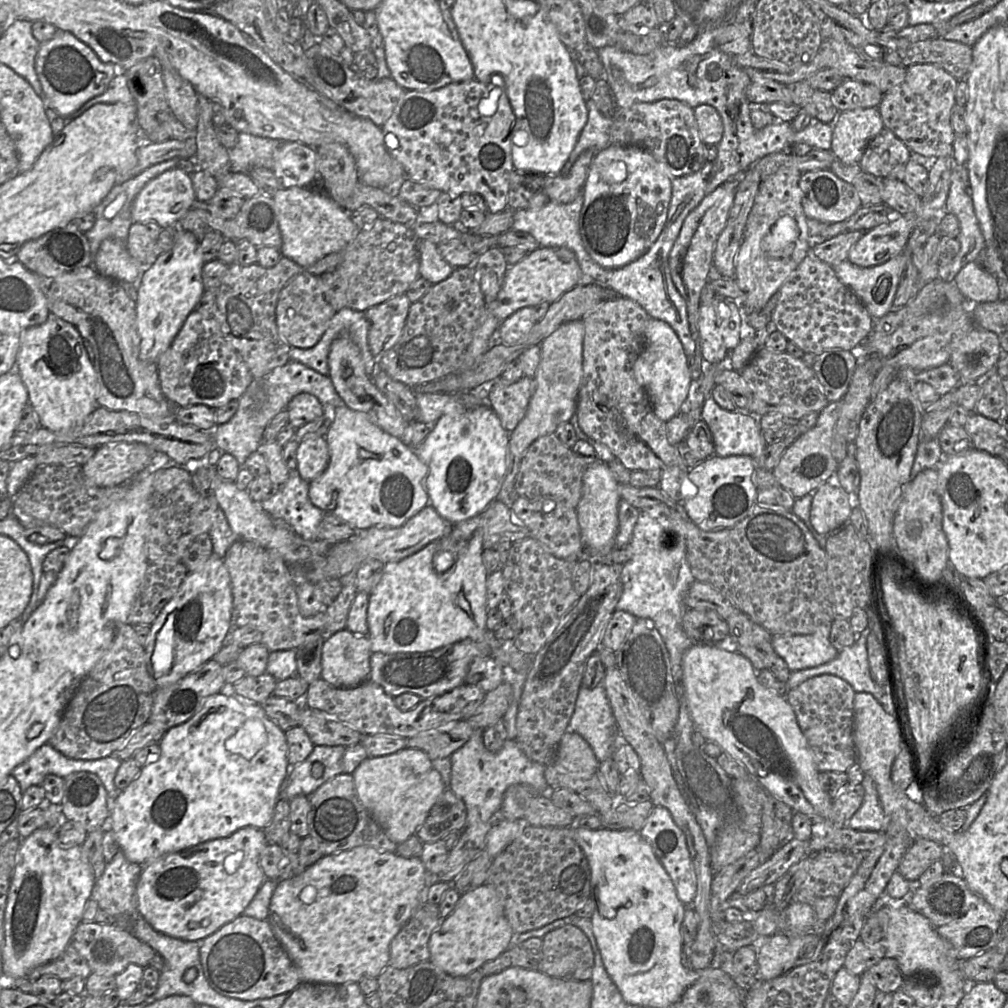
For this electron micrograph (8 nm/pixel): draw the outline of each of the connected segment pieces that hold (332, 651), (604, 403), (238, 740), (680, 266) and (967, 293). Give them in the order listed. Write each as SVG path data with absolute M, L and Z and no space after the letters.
M339 630L324 641L321 678L335 687L360 685L369 679L371 654L368 636Z
M615 296L612 297L604 302L602 302L600 305L598 305L596 308L588 312L582 319L583 325L584 325L584 342L583 342L583 370L582 370L582 382L581 387L578 393L578 403L577 403L577 410L576 415L578 417L578 423L580 425L580 428L582 431L592 439L596 440L597 442L600 442L604 445L606 445L612 453L615 455L615 457L621 461L621 463L629 470L635 471L635 470L641 470L641 471L648 471L648 470L654 470L658 469L661 471L661 479L659 481L659 488L667 494L671 499L673 499L676 502L682 502L684 503L684 500L691 498L696 495L697 488L695 486L695 491L688 492L684 488L684 480L687 477L687 474L690 470L688 468L684 461L682 460L679 450L677 446L671 445L667 438L667 432L666 432L666 422L660 420L654 413L653 408L651 406L651 403L649 401L649 398L643 389L642 386L640 386L637 381L635 380L634 374L633 374L633 365L638 358L639 354L641 353L643 347L644 347L644 332L647 325L647 322L651 319L651 317L648 315L648 313L635 301L625 298L622 296Z
M221 692L209 696L192 718L166 732L159 742L160 755L143 766L137 778L120 791L114 800L110 800L108 828L114 832L120 850L127 860L132 863L145 864L169 853L182 851L209 840L230 836L244 827L264 829L272 820L275 805L279 799L279 788L288 777L288 746L285 736L285 732L266 715L264 709L256 702L250 702L236 695L227 696Z
M729 180L718 186L712 193L706 194L699 205L685 218L669 255L671 278L676 289L686 302L689 329L695 344L694 356L693 359L690 359L691 384L686 404L693 399L702 375L703 355L698 327L700 296L704 286L708 283L716 242L726 226L736 188L737 180Z
M978 261L967 263L957 273L954 283L970 303L994 302L1001 299L996 277Z

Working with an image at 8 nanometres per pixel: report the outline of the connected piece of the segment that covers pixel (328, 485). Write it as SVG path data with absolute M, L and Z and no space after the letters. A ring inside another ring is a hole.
M342 404L335 409L335 419L325 435L329 448L327 468L309 482L308 495L324 514L332 514L348 522L355 530L371 527L399 527L430 504L425 486L428 474L426 464L415 453L414 448L401 439L385 432L369 417Z

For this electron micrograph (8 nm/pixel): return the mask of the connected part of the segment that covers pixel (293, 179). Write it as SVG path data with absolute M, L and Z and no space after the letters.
M281 142L273 154L272 171L283 188L310 188L318 178L315 148Z

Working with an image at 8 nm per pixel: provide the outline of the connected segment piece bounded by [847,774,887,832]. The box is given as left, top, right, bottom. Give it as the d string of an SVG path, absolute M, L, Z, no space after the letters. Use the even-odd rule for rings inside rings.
M864 775L861 782L865 795L860 808L854 813L847 826L857 831L883 831L887 824L887 816L879 801L878 792L873 779Z

